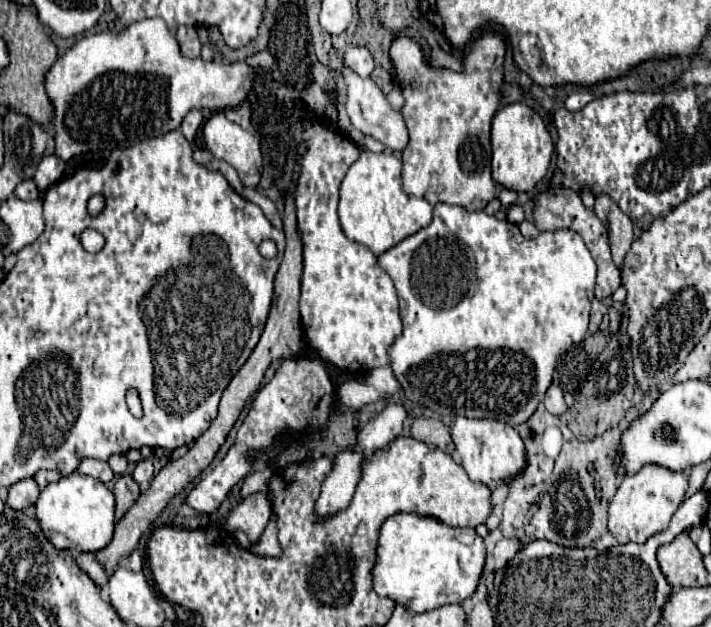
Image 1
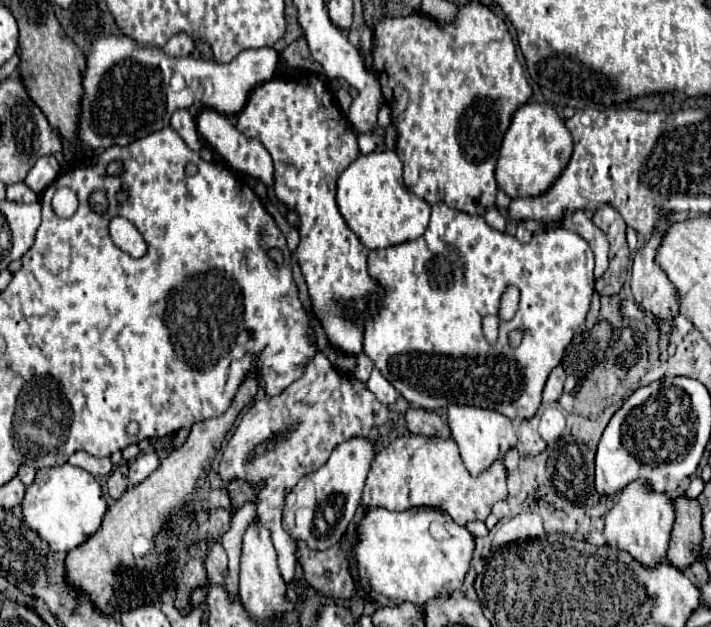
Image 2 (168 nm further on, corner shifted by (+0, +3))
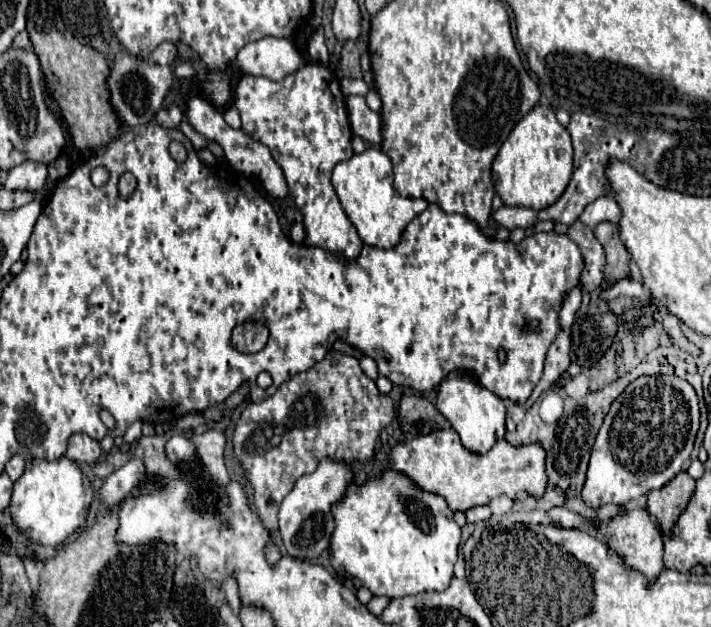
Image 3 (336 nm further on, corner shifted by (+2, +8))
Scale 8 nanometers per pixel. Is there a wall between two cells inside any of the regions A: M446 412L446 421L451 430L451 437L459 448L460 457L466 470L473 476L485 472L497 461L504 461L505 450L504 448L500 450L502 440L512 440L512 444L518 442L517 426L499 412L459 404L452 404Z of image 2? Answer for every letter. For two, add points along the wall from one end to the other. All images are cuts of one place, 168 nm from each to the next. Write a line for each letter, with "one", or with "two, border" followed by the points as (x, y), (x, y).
A: one

